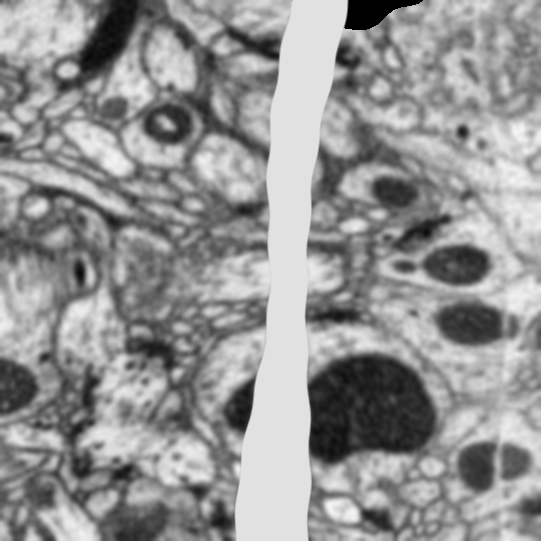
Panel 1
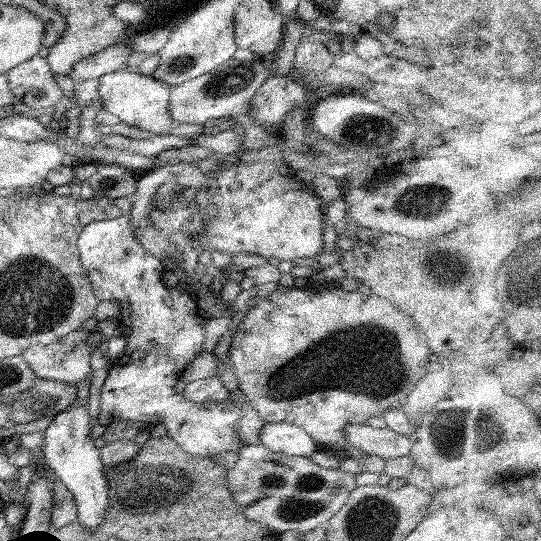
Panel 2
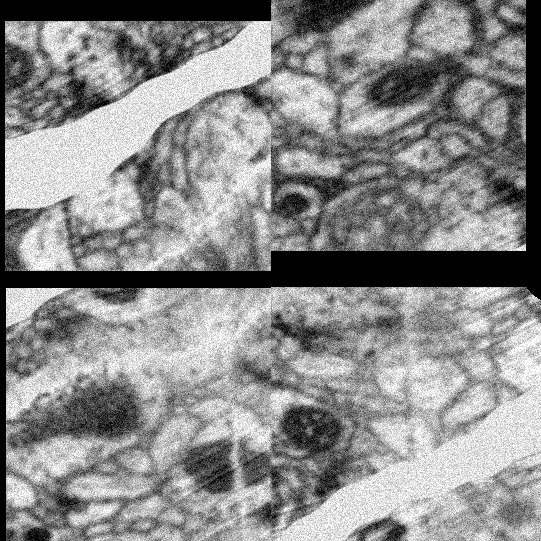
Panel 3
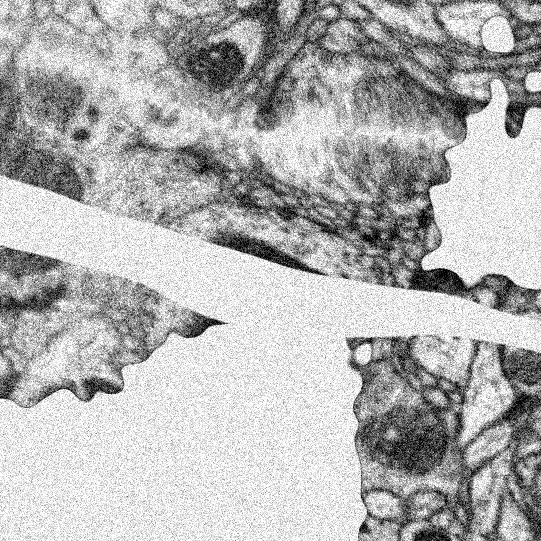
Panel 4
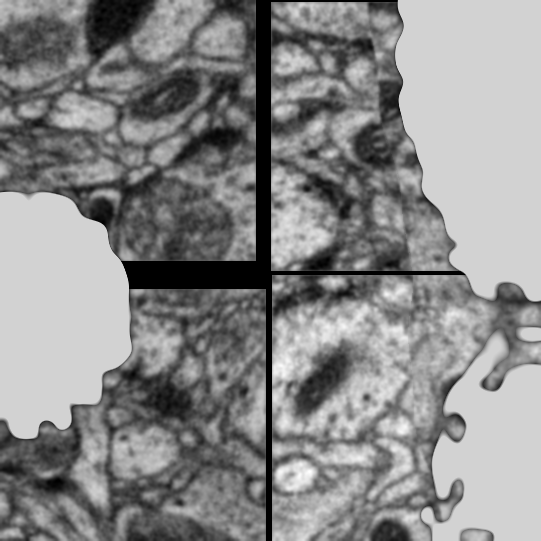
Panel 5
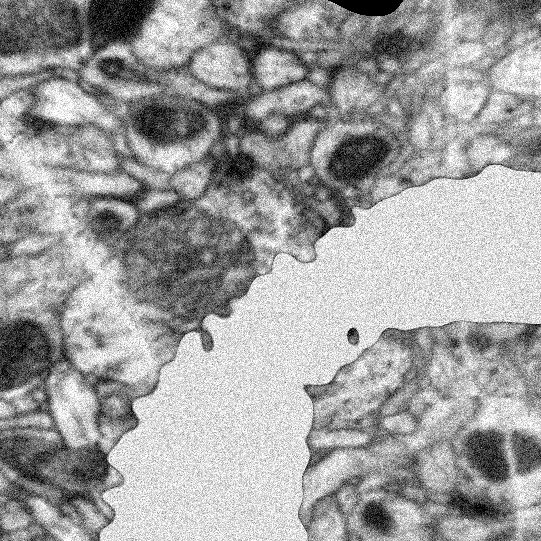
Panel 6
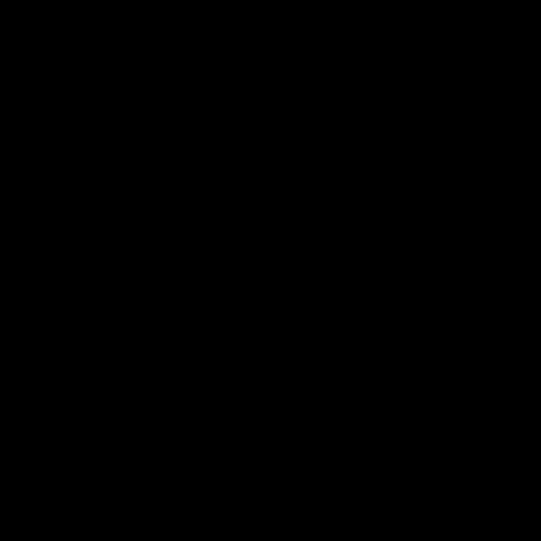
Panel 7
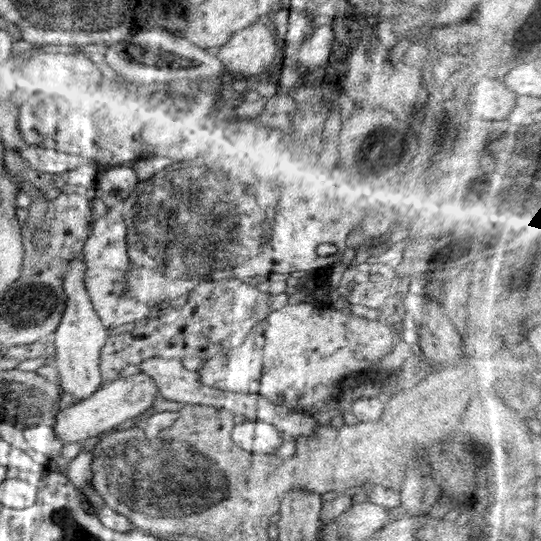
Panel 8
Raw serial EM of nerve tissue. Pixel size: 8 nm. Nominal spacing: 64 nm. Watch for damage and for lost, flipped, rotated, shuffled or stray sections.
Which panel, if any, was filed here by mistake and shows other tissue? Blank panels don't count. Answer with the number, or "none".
none

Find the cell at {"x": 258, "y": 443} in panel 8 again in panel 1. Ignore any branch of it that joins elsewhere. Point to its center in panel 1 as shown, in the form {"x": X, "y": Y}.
{"x": 343, "y": 511}

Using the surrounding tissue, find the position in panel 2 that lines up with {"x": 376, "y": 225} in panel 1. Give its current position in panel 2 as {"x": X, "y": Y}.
{"x": 344, "y": 161}

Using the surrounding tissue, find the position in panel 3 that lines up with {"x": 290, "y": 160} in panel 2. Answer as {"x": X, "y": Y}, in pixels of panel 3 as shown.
{"x": 493, "y": 173}

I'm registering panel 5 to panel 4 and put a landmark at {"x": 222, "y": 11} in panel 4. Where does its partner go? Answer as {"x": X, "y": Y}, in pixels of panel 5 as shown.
{"x": 370, "y": 94}

